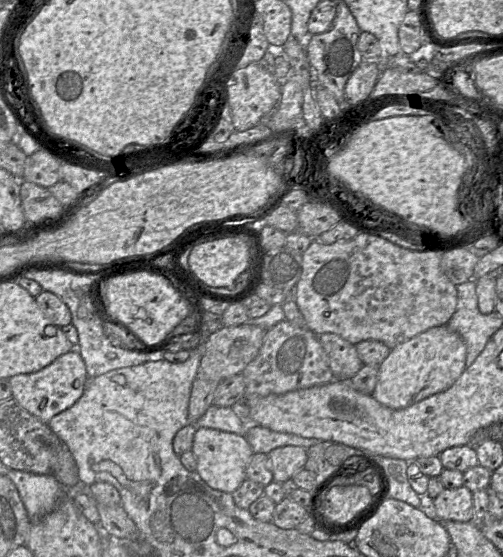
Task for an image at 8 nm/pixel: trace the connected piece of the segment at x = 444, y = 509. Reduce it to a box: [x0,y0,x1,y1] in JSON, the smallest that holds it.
[431,485,475,521]

